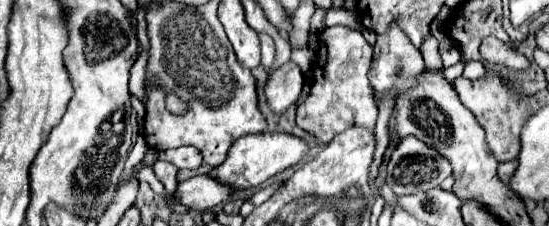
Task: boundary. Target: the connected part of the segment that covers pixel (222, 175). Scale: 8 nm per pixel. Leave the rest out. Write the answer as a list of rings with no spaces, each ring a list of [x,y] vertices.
[[[265,132],[265,134],[249,134],[249,136],[241,136],[237,138],[231,148],[229,154],[225,158],[225,162],[221,162],[219,166],[211,168],[207,176],[211,176],[213,180],[229,186],[231,190],[245,190],[245,188],[257,188],[261,182],[265,182],[267,178],[283,172],[285,168],[297,164],[303,156],[307,154],[307,146],[305,142],[301,142],[295,136],[283,134],[283,132]]]

